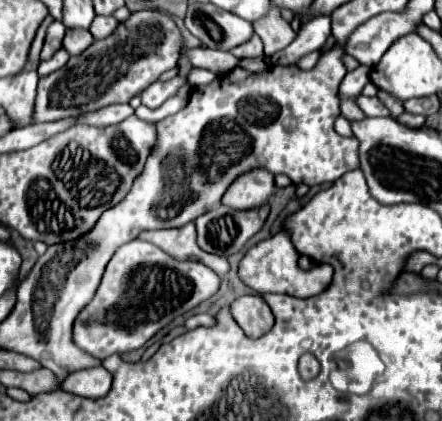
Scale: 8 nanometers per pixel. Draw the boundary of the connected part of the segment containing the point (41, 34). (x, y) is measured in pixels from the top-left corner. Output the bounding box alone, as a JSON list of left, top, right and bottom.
[29,16,53,62]

